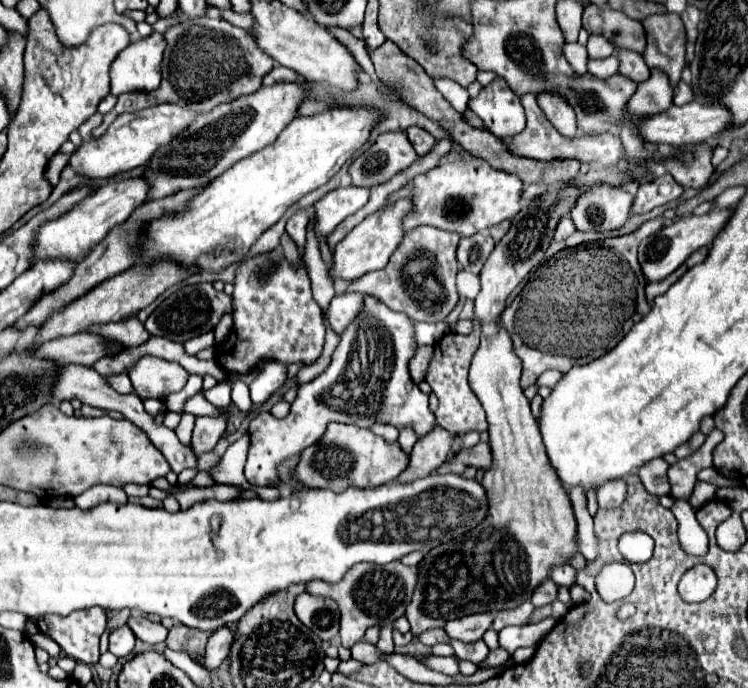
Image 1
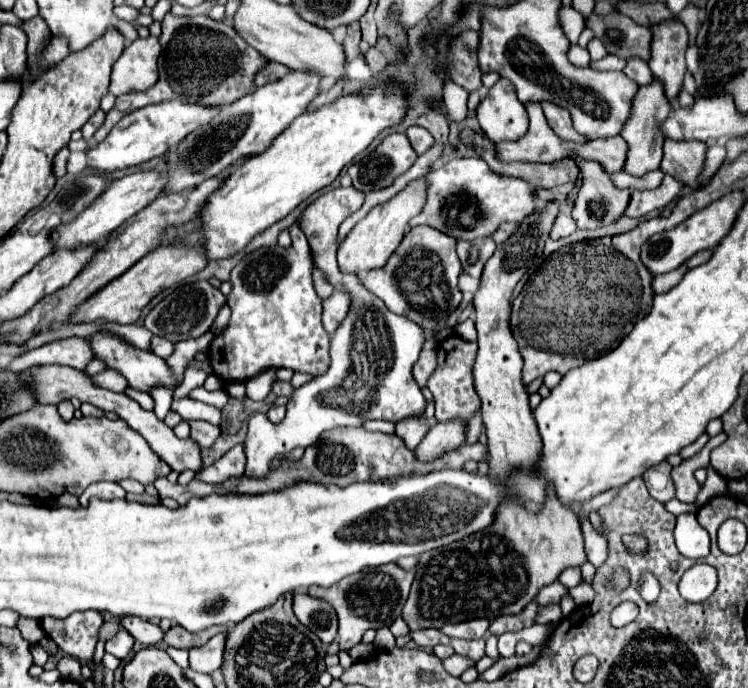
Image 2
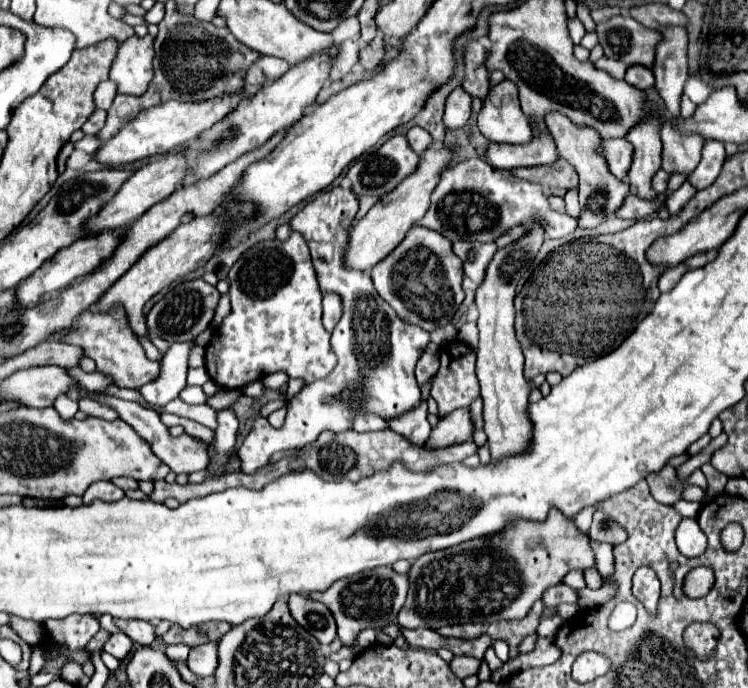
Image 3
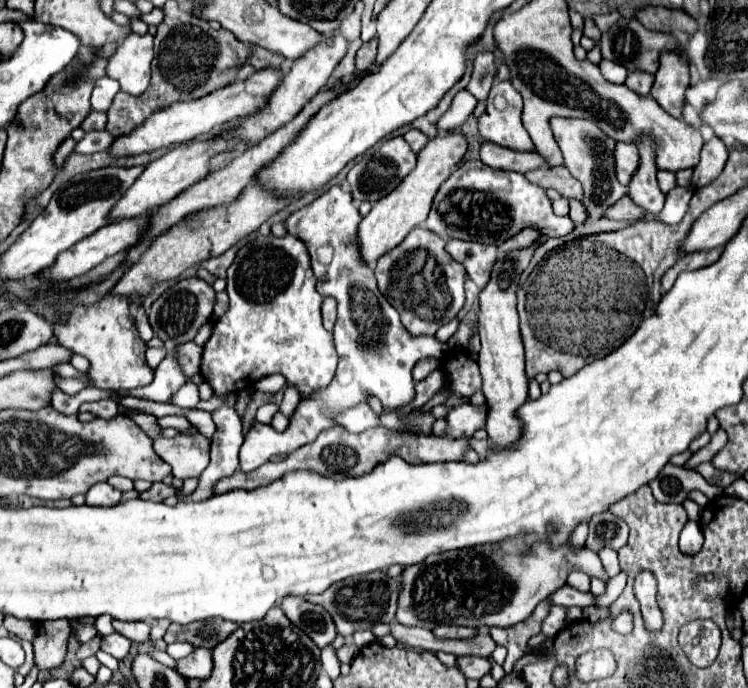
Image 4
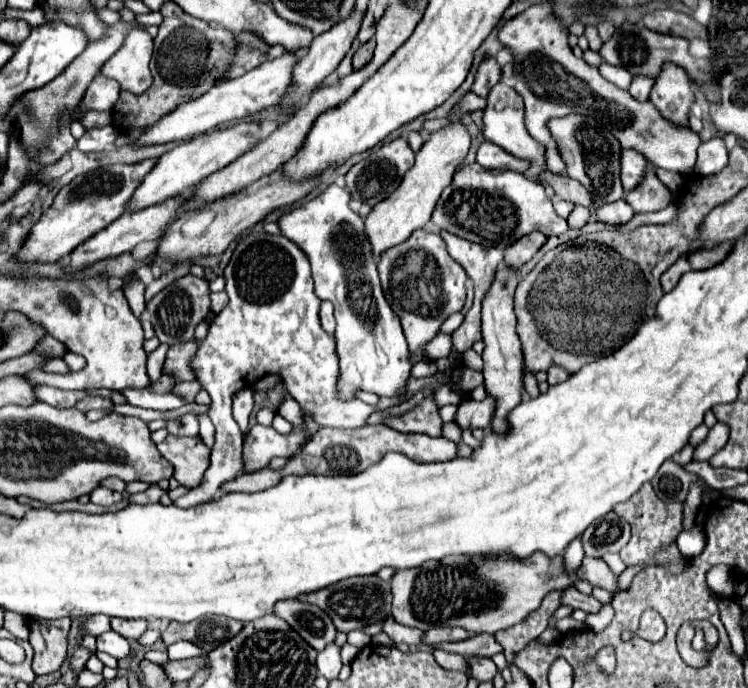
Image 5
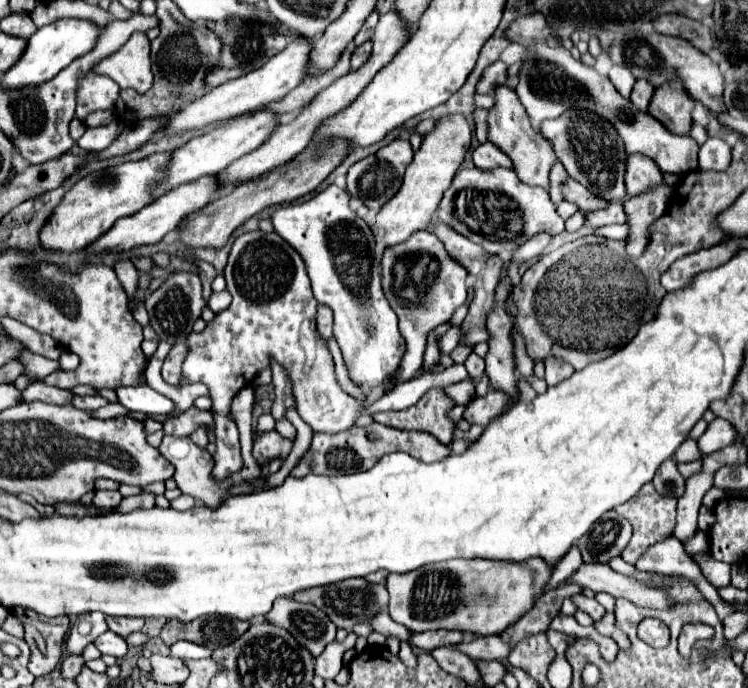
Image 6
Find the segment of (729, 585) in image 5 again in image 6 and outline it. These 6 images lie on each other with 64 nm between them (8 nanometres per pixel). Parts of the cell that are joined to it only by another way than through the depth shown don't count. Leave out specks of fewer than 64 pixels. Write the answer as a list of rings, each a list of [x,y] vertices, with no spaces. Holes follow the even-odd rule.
[[[706,552],[694,556],[694,562],[700,566],[704,578],[714,586],[714,588],[724,588],[730,584],[730,564],[722,564],[712,560]]]

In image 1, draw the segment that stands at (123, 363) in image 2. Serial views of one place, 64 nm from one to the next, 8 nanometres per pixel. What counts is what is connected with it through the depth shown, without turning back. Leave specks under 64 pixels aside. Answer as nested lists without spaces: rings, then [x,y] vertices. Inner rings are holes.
[[[144,356],[130,372],[134,392],[144,398],[164,398],[170,392],[178,392],[188,380],[188,370],[178,362],[168,362],[154,356]]]

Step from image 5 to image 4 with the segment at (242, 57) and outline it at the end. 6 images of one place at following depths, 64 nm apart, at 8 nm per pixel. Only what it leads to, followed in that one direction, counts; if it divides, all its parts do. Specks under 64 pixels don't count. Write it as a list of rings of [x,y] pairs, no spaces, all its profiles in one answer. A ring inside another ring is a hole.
[[[252,48],[252,50],[254,50],[252,58],[238,72],[240,80],[246,80],[248,76],[252,76],[258,70],[264,70],[264,68],[282,68],[286,64],[286,58],[280,56],[280,54],[268,52],[264,48]]]

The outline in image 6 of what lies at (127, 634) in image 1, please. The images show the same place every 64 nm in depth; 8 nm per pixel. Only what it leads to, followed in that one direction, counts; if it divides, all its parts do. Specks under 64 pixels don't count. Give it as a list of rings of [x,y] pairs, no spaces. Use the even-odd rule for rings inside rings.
[[[112,630],[104,632],[102,636],[98,636],[98,638],[94,640],[94,644],[96,644],[96,648],[98,648],[102,654],[110,654],[110,656],[114,656],[114,658],[124,658],[126,652],[128,652],[126,640],[124,640],[122,636],[114,634]]]

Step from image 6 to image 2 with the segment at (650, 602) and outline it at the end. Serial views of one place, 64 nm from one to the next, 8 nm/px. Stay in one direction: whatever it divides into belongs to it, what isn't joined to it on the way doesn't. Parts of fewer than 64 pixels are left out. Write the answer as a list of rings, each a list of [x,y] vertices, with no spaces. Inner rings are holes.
[[[548,500],[540,512],[528,512],[520,504],[500,504],[496,520],[488,528],[420,556],[402,618],[414,632],[470,618],[492,620],[502,614],[516,614],[564,568],[580,566],[584,560],[580,522],[574,510],[564,508],[560,500]]]

